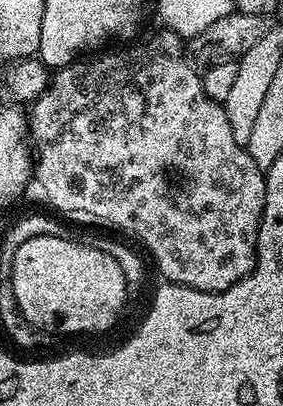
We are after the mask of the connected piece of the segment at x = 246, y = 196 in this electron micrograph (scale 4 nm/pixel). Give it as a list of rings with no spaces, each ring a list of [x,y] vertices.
[[[167,28],[161,31],[161,34],[156,34],[145,42],[133,41],[128,44],[133,46],[128,46],[125,50],[109,49],[87,60],[71,62],[69,66],[59,67],[51,75],[47,90],[31,103],[26,114],[28,137],[34,151],[34,178],[37,183],[40,181],[40,190],[48,197],[49,204],[54,209],[61,210],[56,211],[61,215],[89,214],[90,217],[97,218],[116,230],[125,230],[126,233],[133,234],[156,257],[156,266],[168,277],[165,279],[169,283],[189,286],[202,292],[222,292],[246,278],[256,266],[256,237],[266,200],[266,174],[251,158],[248,149],[238,140],[234,140],[234,132],[230,128],[230,120],[223,105],[206,96],[203,77],[198,70],[196,74],[195,68],[184,59],[181,35]]]

